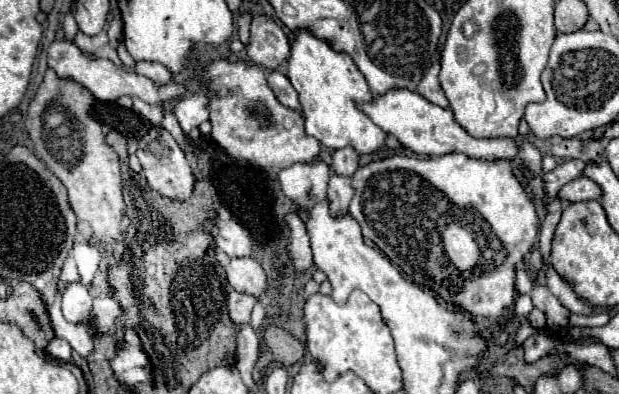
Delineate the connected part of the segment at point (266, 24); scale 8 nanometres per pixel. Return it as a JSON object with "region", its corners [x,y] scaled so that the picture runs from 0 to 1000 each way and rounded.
{"region":[[[414,41],[404,61],[404,112],[397,127],[410,162],[443,178],[456,157],[462,157],[468,112],[456,71],[439,46]]]}

